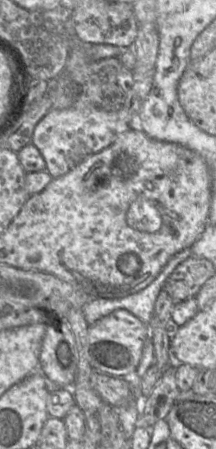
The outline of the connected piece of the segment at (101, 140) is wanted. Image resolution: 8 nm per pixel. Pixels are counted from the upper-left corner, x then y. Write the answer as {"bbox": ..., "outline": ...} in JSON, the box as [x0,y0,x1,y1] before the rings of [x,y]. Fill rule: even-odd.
{"bbox":[32,107,136,178],"outline":[[[122,107],[117,111],[97,108],[51,109],[36,125],[32,144],[40,151],[46,162],[46,171],[52,178],[67,174],[91,155],[110,146],[117,137],[136,124],[136,116]]]}

